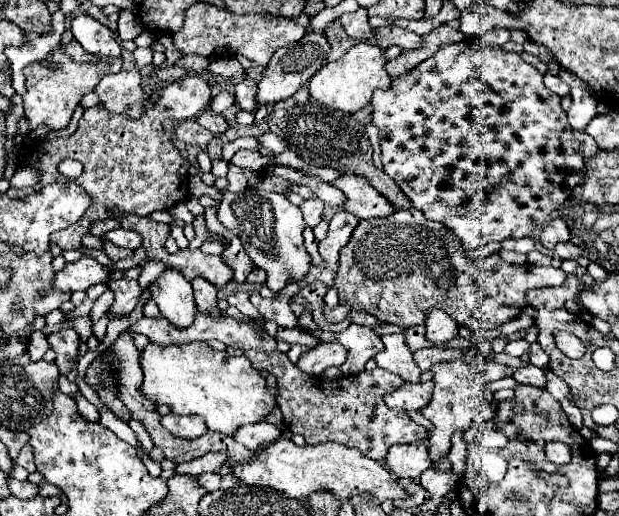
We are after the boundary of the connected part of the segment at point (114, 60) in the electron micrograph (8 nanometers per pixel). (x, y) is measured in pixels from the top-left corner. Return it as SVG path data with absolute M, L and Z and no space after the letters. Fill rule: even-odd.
M67 29L61 37L61 45L47 55L45 61L53 63L55 67L47 67L45 61L35 61L35 63L29 63L23 69L23 73L27 77L27 81L25 81L27 93L23 95L23 107L25 107L25 117L29 119L31 131L35 131L39 123L47 123L49 129L53 129L53 131L67 127L67 123L71 121L71 115L73 115L77 103L83 99L83 95L89 93L91 89L95 89L97 83L101 81L101 77L121 71L121 57L101 57L101 55L97 55L97 61L93 61L93 63L73 61L65 53L65 47L71 41L73 41L73 35Z

